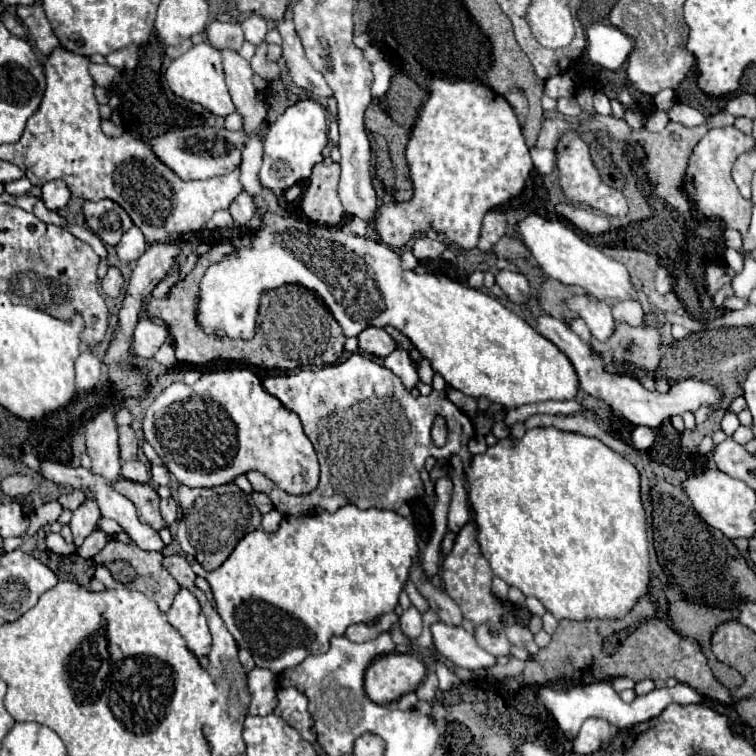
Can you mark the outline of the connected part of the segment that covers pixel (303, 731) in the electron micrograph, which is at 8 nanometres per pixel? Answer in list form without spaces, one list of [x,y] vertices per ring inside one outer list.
[[[289,686],[289,688],[279,688],[277,698],[279,704],[275,708],[275,714],[281,716],[285,722],[289,722],[293,728],[297,728],[303,740],[315,744],[317,736],[313,732],[313,722],[307,712],[307,696],[297,688]]]

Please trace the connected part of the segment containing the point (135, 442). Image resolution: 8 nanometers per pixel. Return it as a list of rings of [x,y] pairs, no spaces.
[[[119,426],[119,448],[121,460],[133,460],[139,450],[139,438],[131,426]]]

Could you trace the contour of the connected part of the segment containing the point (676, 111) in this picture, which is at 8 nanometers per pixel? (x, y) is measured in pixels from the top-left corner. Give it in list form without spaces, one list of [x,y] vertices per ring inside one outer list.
[[[675,104],[667,114],[669,114],[669,120],[679,122],[683,126],[691,126],[691,128],[693,126],[701,126],[703,122],[707,122],[711,118],[709,114],[701,114],[699,110],[691,108],[687,104]]]

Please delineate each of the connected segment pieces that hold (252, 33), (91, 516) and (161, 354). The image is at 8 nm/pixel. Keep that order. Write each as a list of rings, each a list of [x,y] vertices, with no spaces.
[[[257,14],[247,16],[247,18],[243,20],[241,28],[243,28],[243,32],[245,32],[245,40],[247,40],[247,42],[259,46],[259,44],[265,40],[267,22],[265,22],[265,18],[261,18],[261,16],[257,16]]]
[[[87,500],[83,506],[79,506],[73,512],[69,526],[71,526],[71,532],[73,532],[73,544],[75,546],[83,544],[83,540],[95,530],[99,518],[101,518],[101,514],[99,514],[99,508],[93,500]]]
[[[163,344],[163,346],[157,350],[157,354],[155,354],[155,360],[157,360],[159,364],[167,366],[167,368],[175,366],[175,364],[177,364],[177,360],[175,360],[175,352],[173,352],[173,346],[171,346],[171,344]]]

